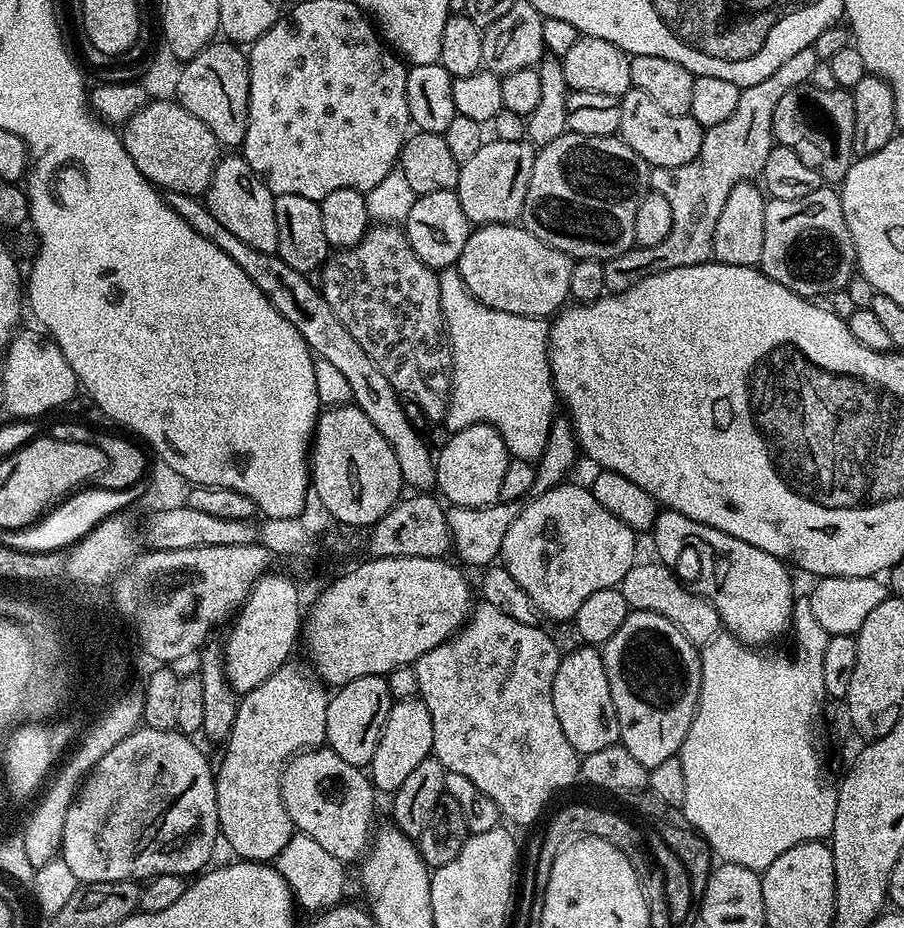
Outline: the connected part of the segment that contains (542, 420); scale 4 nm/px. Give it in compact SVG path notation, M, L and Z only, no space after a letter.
M454 266L439 269L438 275L441 313L452 355L451 392L443 426L453 433L466 426L489 424L500 431L509 457L539 461L558 409L548 361L549 321L539 316L506 314L478 302L466 290Z

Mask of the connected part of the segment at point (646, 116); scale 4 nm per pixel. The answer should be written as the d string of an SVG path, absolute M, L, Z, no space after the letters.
M631 88L627 94L619 97L622 110L622 122L620 123L619 137L634 150L652 168L669 168L670 166L686 166L702 150L702 138L704 127L693 116L679 116L678 114L666 114L658 102L650 98L637 88Z

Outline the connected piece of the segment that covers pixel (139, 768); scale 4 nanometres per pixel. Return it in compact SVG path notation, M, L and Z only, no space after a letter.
M141 726L122 738L84 777L66 814L59 851L76 881L109 884L123 880L147 882L154 876L191 878L199 868L207 866L220 830L216 781L209 757L188 740L179 730Z

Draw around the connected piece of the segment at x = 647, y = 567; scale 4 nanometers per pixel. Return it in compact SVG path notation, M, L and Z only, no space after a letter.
M637 562L632 565L630 570L626 570L626 578L622 578L622 582L618 585L622 598L626 598L629 609L638 612L653 612L662 618L666 618L670 622L674 622L674 626L678 626L678 630L691 644L703 646L709 644L714 637L721 635L722 625L712 604L704 599L703 596L692 592L688 588L684 588L684 584L671 572L668 568L663 568L660 564L643 564Z

